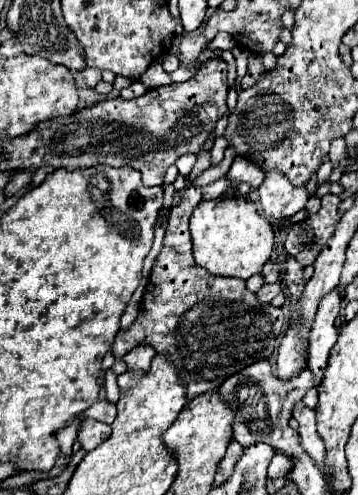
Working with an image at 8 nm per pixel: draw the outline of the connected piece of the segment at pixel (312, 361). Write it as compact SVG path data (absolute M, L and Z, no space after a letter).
M337 290L323 296L323 300L319 302L319 310L317 310L311 334L309 334L307 368L315 376L315 388L319 388L319 384L323 380L329 352L331 352L333 344L337 342L335 318L339 314L339 308L341 308L341 294Z

